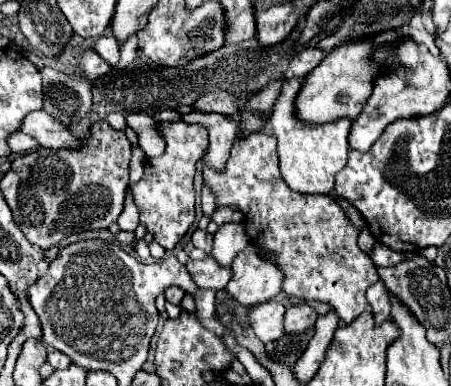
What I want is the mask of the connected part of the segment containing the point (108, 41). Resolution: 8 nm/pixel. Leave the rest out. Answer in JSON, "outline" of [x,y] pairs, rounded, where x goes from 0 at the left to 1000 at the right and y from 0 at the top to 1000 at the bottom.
{"outline":[[[224,93],[211,114],[206,114],[206,124],[220,135],[220,145],[224,150],[233,150],[246,171],[259,171],[264,166],[264,130],[268,130],[268,119],[264,119],[264,109],[259,109],[259,98],[251,98],[251,93]]]}

